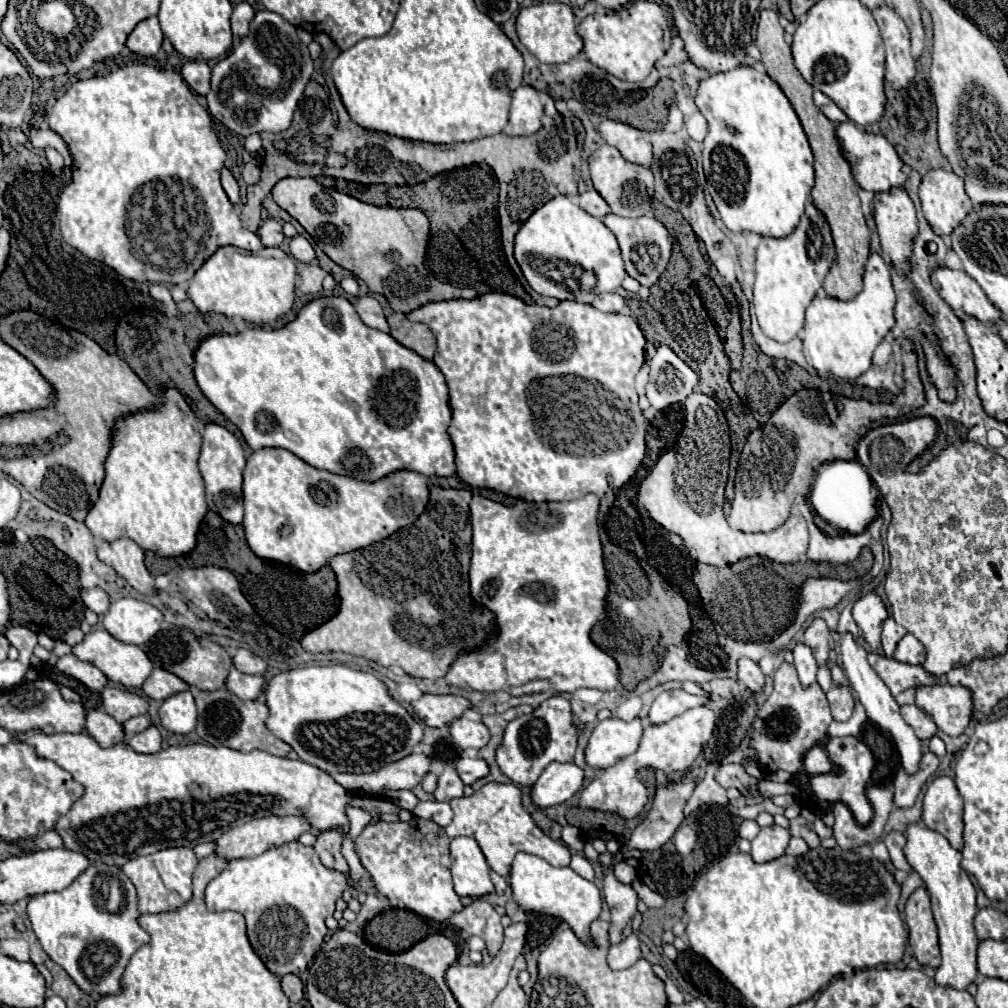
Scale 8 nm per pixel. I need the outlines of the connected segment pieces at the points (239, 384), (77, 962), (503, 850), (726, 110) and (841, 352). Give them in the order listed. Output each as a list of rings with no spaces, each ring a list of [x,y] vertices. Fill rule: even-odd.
[[[323,296],[323,298],[311,300],[297,314],[297,318],[281,330],[263,330],[255,326],[235,336],[209,336],[207,340],[203,340],[203,344],[195,352],[195,378],[197,378],[201,392],[209,398],[209,402],[243,432],[243,438],[251,450],[261,450],[269,446],[283,448],[283,450],[293,452],[295,456],[299,456],[303,462],[307,462],[313,468],[327,470],[327,472],[341,474],[341,476],[355,478],[355,480],[363,480],[363,482],[375,482],[399,470],[413,470],[423,476],[439,476],[439,478],[447,478],[455,474],[455,448],[447,432],[451,424],[451,408],[449,408],[449,394],[447,394],[443,372],[431,360],[399,344],[391,334],[365,326],[359,314],[355,312],[353,304],[341,296]]]
[[[93,864],[83,874],[79,874],[65,890],[49,892],[33,896],[27,904],[27,916],[31,920],[33,932],[37,934],[43,950],[49,954],[53,962],[65,968],[65,972],[93,996],[103,996],[111,992],[119,992],[119,976],[127,966],[131,954],[135,954],[143,944],[147,944],[147,932],[137,924],[137,894],[131,880],[121,872],[121,868],[107,866],[107,864]],[[87,950],[87,976],[83,966],[83,956]]]
[[[487,782],[483,788],[479,788],[471,796],[453,798],[451,808],[455,816],[453,816],[453,822],[445,828],[447,836],[449,838],[455,838],[455,836],[475,838],[491,870],[495,870],[501,876],[509,876],[511,860],[515,858],[515,852],[535,854],[547,860],[551,866],[569,866],[569,860],[571,860],[569,848],[563,842],[551,840],[545,832],[537,828],[537,824],[525,812],[521,804],[521,790],[515,784]]]
[[[737,66],[701,80],[695,104],[709,122],[703,170],[723,224],[735,234],[753,232],[769,238],[793,234],[811,198],[815,172],[803,126],[779,84],[757,68]]]
[[[871,254],[865,266],[863,290],[857,298],[841,302],[827,298],[823,292],[815,296],[807,308],[803,346],[807,362],[823,376],[831,374],[843,380],[855,380],[871,368],[871,356],[877,344],[895,326],[895,292],[891,286],[891,274],[887,262],[879,254]]]

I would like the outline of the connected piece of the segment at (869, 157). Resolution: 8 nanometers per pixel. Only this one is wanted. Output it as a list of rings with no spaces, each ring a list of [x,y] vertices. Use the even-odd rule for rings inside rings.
[[[847,120],[847,122],[839,122],[837,124],[837,138],[839,138],[841,150],[843,150],[845,158],[847,158],[847,162],[851,164],[853,176],[855,176],[857,184],[863,190],[869,190],[869,192],[881,192],[883,190],[885,192],[887,188],[893,188],[895,184],[899,184],[899,186],[905,184],[907,174],[901,170],[903,162],[897,156],[897,152],[891,146],[891,142],[885,140],[885,136],[877,136],[877,134],[865,132],[865,130],[857,128],[851,120]]]

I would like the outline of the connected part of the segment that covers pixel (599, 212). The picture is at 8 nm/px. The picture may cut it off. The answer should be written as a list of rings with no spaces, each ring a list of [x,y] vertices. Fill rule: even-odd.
[[[587,188],[587,190],[579,196],[579,206],[581,206],[585,212],[589,212],[591,216],[599,218],[599,220],[603,220],[603,218],[611,212],[609,204],[599,196],[599,192],[595,192],[595,188]]]

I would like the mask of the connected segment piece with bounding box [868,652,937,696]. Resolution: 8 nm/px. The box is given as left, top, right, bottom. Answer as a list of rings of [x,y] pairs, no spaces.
[[[879,652],[868,653],[868,662],[877,672],[877,676],[887,684],[893,696],[899,692],[921,686],[921,684],[937,684],[937,676],[929,674],[923,670],[923,666],[913,666],[913,664],[903,664],[897,662],[895,658],[887,658]]]

